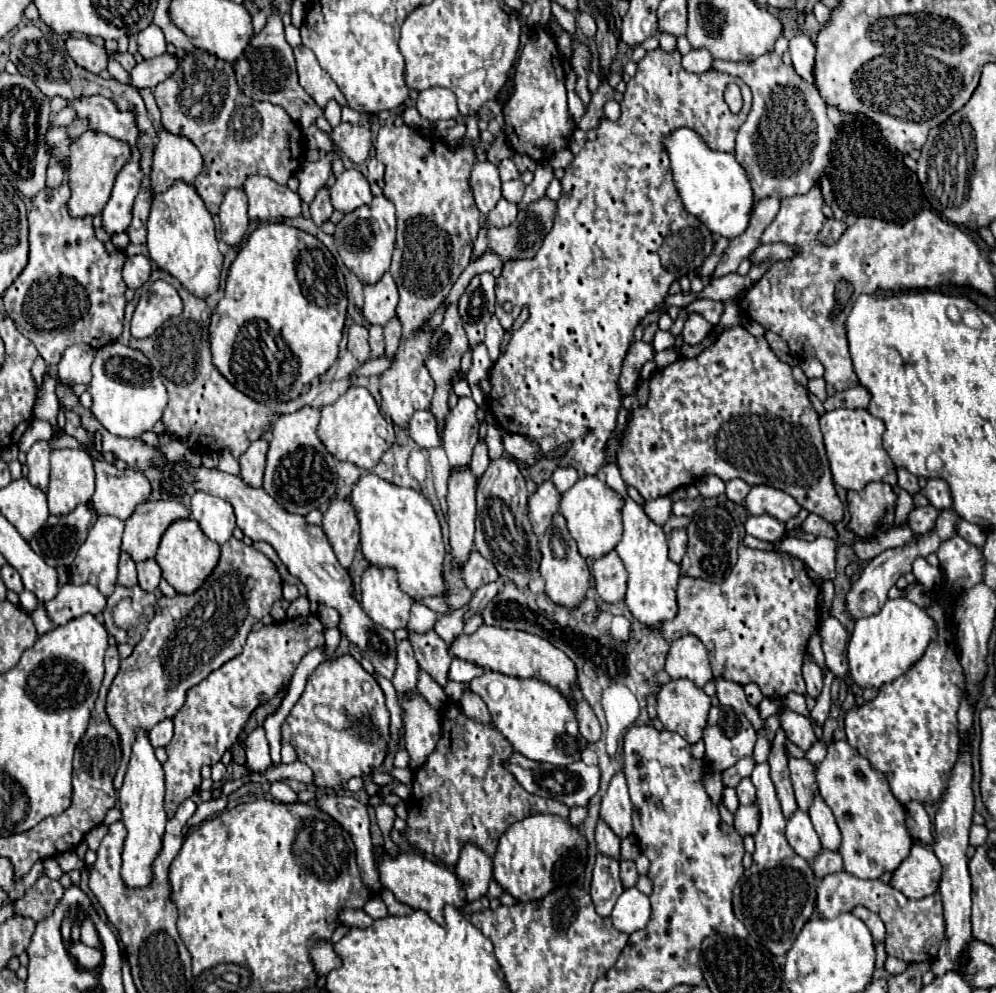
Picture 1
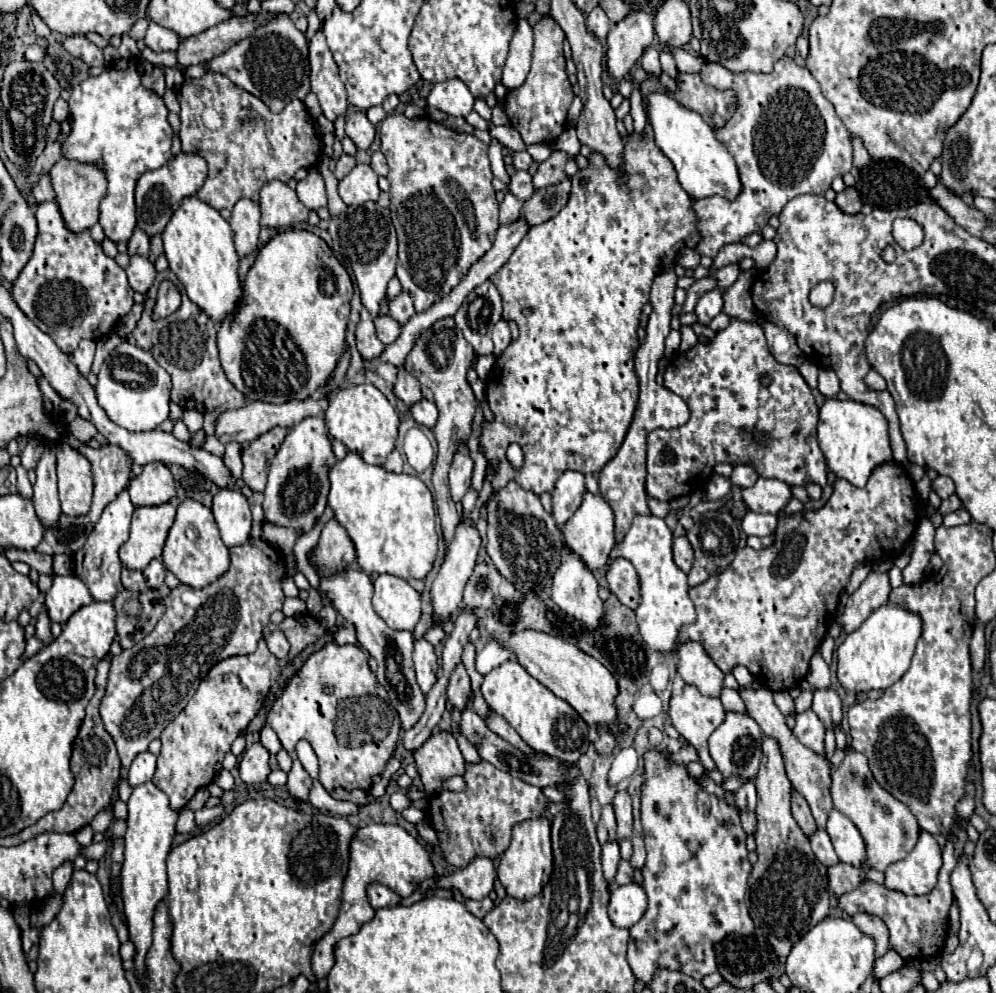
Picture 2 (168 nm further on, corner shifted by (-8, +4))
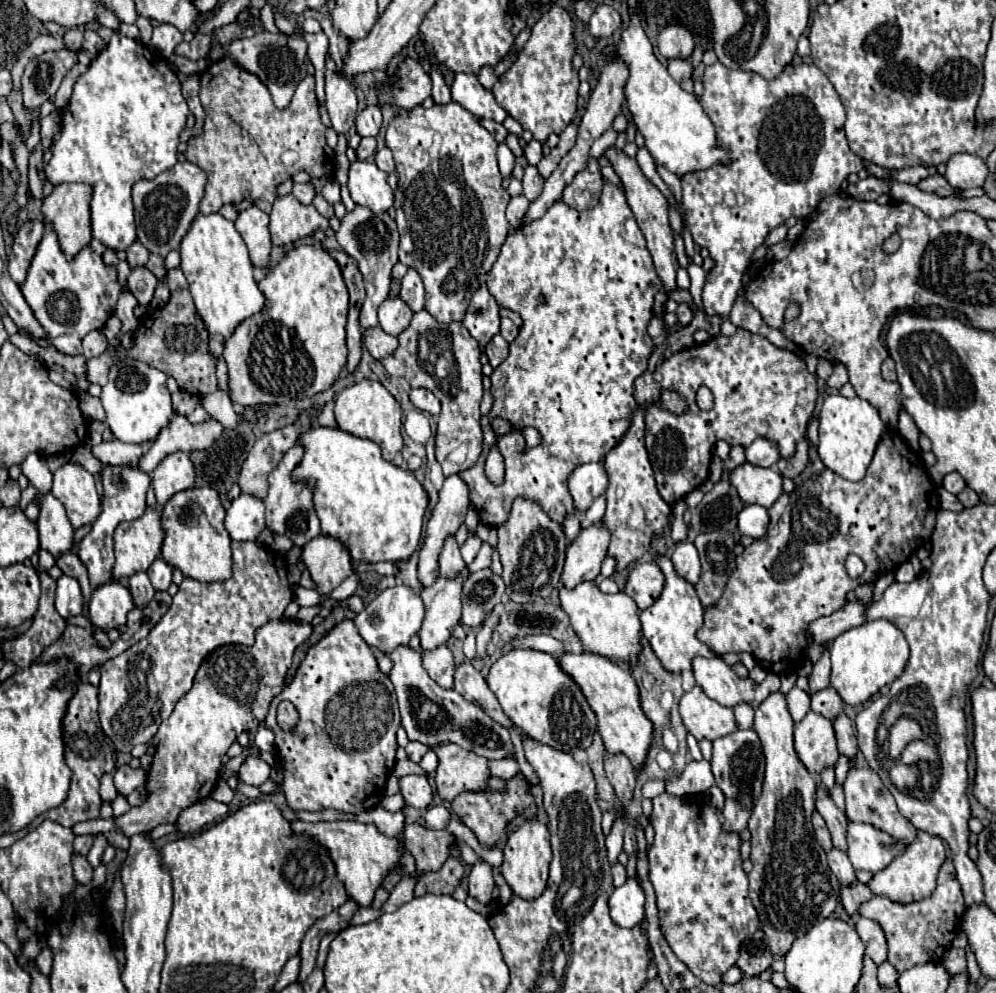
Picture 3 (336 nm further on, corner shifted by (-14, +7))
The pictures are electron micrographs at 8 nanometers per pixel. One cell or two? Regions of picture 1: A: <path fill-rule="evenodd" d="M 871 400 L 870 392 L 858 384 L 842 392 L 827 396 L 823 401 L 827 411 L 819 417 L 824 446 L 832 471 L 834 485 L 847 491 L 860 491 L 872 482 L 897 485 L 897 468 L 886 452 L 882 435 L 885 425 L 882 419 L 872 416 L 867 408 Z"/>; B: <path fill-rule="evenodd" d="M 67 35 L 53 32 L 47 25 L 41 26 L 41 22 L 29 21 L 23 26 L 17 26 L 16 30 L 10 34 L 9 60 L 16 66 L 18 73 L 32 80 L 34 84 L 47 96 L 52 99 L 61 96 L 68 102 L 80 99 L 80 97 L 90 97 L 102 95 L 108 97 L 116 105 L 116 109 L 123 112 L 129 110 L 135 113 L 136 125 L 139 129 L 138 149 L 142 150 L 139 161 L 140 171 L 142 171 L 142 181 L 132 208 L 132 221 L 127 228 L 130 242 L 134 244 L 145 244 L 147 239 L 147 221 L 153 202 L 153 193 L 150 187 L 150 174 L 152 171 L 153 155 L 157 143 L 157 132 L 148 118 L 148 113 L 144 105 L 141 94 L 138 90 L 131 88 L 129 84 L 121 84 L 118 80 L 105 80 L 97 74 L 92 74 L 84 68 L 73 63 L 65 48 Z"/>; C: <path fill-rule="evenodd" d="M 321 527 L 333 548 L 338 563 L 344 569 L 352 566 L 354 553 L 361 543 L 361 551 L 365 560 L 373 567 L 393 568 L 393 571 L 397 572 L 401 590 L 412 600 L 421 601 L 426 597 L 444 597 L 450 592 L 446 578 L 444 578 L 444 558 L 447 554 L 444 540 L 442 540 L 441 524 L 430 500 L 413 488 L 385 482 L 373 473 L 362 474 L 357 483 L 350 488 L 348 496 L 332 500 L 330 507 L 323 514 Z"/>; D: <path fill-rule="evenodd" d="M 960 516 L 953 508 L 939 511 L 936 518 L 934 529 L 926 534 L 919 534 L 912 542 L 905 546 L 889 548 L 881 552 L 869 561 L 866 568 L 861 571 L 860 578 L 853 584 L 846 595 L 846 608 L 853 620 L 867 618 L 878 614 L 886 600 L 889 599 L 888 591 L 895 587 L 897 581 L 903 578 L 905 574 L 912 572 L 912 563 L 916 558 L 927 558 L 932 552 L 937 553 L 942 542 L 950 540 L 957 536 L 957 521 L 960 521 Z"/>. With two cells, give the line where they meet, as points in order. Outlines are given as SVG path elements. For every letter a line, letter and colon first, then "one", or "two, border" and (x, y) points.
A: two, border (866, 409), (862, 407), (842, 407), (827, 411)
B: one
C: two, border (348, 496), (348, 501), (355, 512), (359, 524), (360, 542)
D: one

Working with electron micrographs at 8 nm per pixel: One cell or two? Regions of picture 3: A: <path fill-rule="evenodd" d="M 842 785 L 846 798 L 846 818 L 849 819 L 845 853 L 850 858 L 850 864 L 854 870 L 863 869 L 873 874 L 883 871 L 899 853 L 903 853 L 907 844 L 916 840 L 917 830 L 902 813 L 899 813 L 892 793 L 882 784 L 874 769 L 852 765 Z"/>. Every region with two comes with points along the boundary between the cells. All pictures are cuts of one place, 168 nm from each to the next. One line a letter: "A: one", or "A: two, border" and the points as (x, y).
A: two, border (849, 821), (867, 822), (887, 832), (904, 846)

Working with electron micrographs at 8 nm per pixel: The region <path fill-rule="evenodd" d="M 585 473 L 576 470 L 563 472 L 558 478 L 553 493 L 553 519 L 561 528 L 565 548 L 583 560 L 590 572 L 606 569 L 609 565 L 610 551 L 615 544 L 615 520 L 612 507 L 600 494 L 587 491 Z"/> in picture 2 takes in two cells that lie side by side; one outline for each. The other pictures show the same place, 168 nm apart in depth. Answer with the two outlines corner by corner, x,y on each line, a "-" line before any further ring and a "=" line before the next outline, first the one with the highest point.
576,470
563,472
553,488
551,493
553,519
559,528
562,528
582,505
587,491
585,475
=
586,491
580,508
576,509
574,515
561,528
565,548
569,548
573,554
579,556
586,568
592,573
599,568
606,569
608,567
610,551
617,544
615,542
614,512
606,501
600,494
595,495

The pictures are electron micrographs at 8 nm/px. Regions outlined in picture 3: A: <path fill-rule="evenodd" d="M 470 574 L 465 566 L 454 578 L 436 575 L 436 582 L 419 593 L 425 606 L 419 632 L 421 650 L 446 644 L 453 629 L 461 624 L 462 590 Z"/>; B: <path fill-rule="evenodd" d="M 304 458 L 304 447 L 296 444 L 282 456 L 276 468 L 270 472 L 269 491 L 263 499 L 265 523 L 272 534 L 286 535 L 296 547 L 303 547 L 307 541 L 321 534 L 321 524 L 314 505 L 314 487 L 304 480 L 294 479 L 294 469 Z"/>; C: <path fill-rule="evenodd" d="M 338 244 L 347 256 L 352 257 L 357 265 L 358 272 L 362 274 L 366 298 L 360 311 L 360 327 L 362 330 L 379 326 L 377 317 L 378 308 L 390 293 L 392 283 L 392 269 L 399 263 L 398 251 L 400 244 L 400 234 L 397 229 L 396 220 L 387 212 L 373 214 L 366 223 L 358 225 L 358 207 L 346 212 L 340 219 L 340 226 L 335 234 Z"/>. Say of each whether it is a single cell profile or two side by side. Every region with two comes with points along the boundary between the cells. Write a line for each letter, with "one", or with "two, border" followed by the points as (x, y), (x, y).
A: one
B: one
C: one

